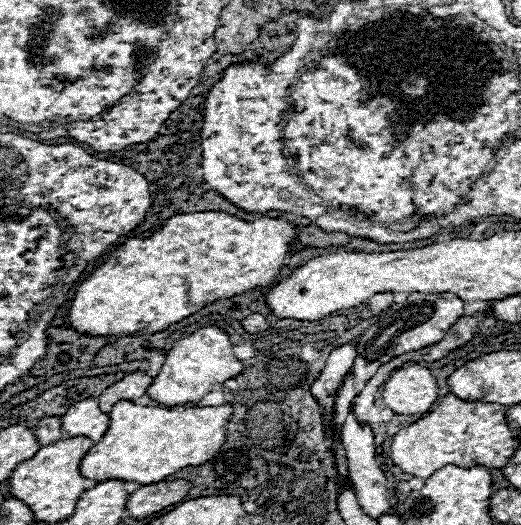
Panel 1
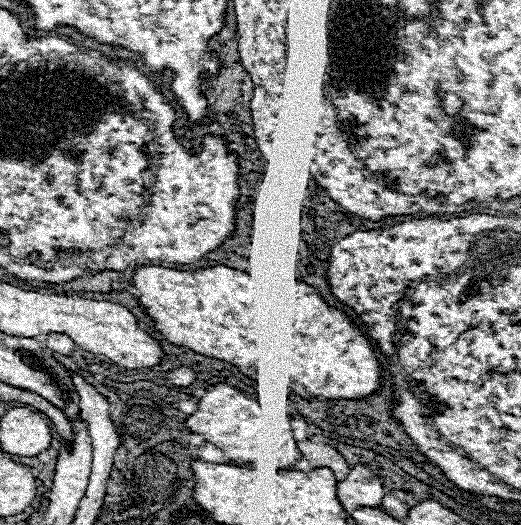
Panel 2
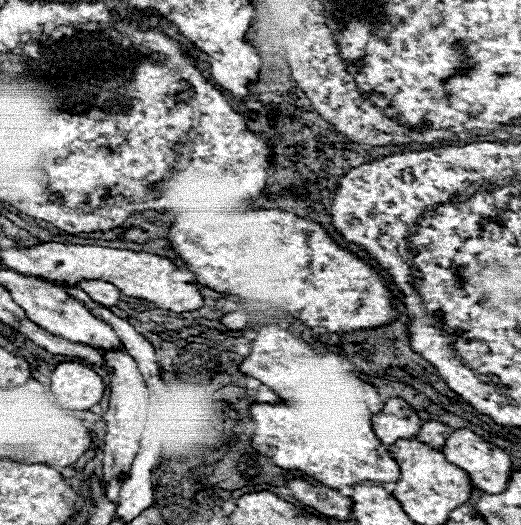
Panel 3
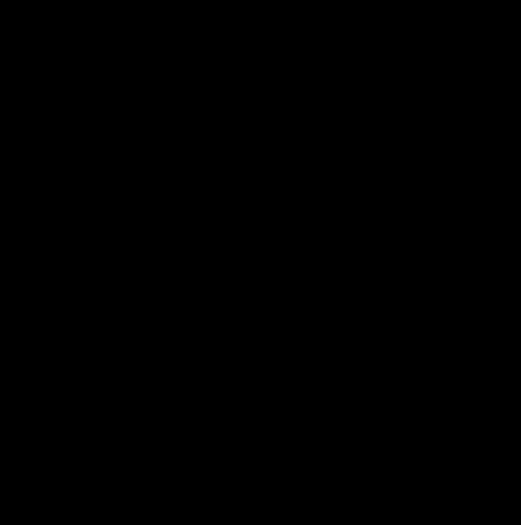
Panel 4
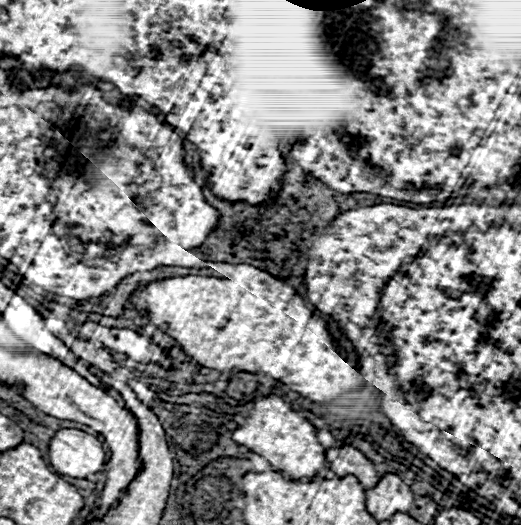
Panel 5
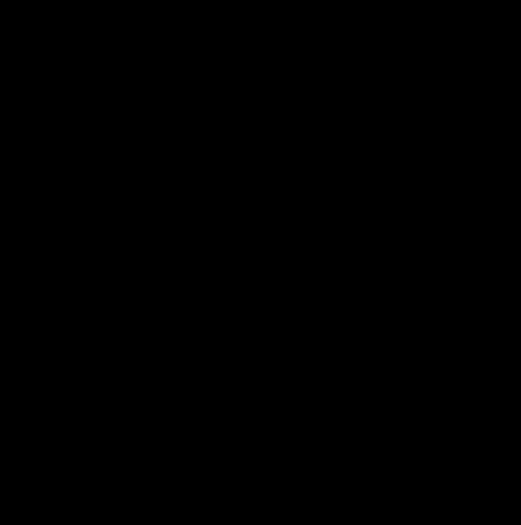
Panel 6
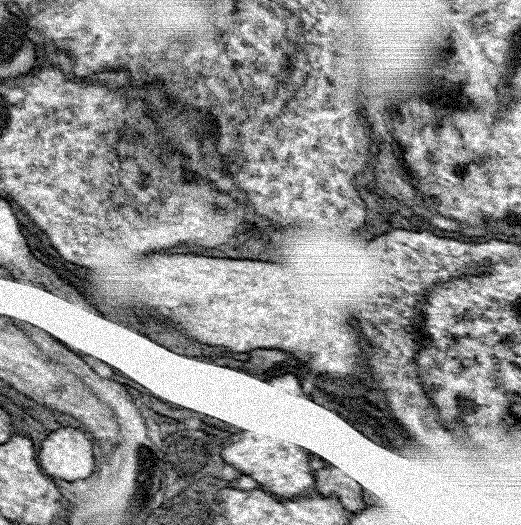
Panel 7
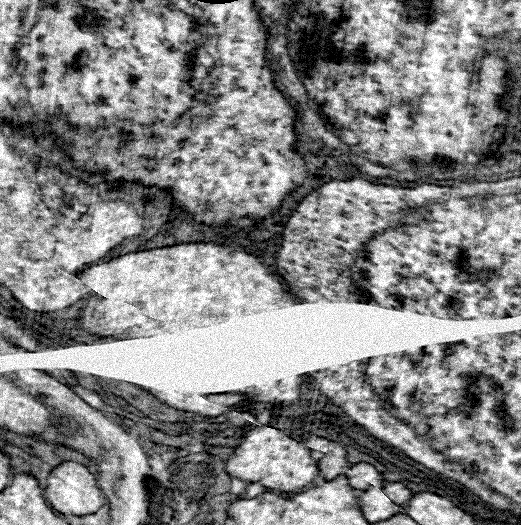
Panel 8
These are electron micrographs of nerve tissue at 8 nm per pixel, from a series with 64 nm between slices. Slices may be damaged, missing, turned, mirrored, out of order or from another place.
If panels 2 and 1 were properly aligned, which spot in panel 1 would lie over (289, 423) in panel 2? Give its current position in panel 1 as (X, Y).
(169, 358)

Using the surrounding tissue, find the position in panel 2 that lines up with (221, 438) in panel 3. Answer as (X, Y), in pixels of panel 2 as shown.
(157, 491)

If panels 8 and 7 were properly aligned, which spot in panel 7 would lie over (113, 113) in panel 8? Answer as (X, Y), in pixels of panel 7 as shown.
(208, 95)

